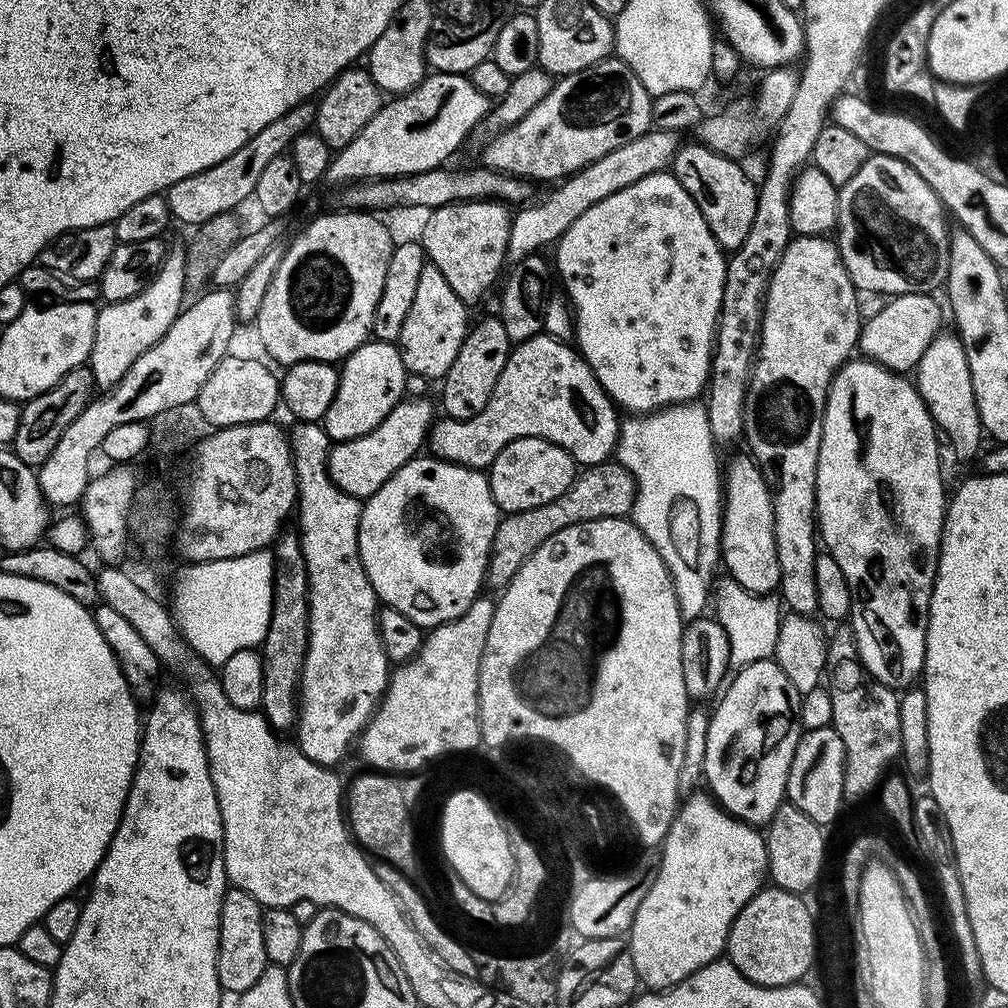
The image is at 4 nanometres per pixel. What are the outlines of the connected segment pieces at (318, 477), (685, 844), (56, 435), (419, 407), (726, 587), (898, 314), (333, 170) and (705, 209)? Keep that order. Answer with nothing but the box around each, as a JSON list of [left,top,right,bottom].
[[290,422,390,766],[630,790,768,990],[11,366,97,466],[334,400,434,498],[714,578,782,670],[858,291,942,374],[323,72,490,186],[670,142,758,250]]

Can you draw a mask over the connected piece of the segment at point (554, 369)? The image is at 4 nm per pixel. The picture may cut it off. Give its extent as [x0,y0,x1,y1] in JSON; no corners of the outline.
[458,334,622,470]

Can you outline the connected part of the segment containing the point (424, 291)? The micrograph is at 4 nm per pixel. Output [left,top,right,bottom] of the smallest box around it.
[398,262,470,381]

